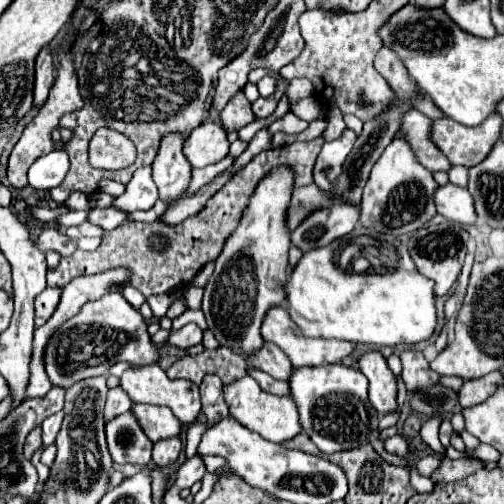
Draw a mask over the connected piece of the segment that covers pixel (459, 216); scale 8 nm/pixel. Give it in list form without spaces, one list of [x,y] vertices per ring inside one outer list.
[[[452,182],[438,186],[434,192],[434,204],[436,204],[436,210],[452,222],[458,222],[464,226],[476,222],[474,200],[468,188],[456,186]]]

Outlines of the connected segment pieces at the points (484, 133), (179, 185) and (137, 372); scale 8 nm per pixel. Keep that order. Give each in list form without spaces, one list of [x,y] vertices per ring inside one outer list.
[[[490,114],[478,126],[464,126],[452,118],[436,118],[432,122],[430,140],[444,152],[450,164],[474,166],[484,160],[488,148],[500,138],[502,120],[498,114]]]
[[[180,132],[164,134],[160,140],[158,154],[152,162],[152,178],[160,188],[162,200],[172,200],[188,188],[192,166],[182,154],[182,144],[184,134]]]
[[[138,366],[128,368],[120,378],[120,388],[130,396],[132,402],[160,404],[168,406],[182,424],[192,424],[200,412],[200,392],[198,386],[188,380],[170,380],[160,366]]]

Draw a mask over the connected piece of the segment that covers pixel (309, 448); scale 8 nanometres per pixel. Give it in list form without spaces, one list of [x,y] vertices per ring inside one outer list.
[[[300,432],[300,436],[294,436],[292,440],[286,440],[286,442],[283,443],[283,446],[288,446],[288,448],[298,448],[298,450],[304,450],[304,452],[310,452],[310,454],[324,456],[324,452],[320,452],[320,450],[316,448],[316,444],[314,444],[304,432]]]

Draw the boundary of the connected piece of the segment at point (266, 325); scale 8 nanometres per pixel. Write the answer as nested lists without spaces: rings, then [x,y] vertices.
[[[272,306],[268,310],[268,314],[264,316],[260,334],[266,342],[276,344],[280,350],[284,350],[284,354],[290,358],[290,362],[294,366],[322,366],[322,364],[334,364],[338,360],[342,360],[344,356],[348,356],[354,350],[352,342],[344,342],[344,340],[326,340],[326,338],[306,338],[300,336],[300,332],[296,332],[296,326],[292,326],[292,322],[288,320],[288,312],[284,312],[282,306]]]

